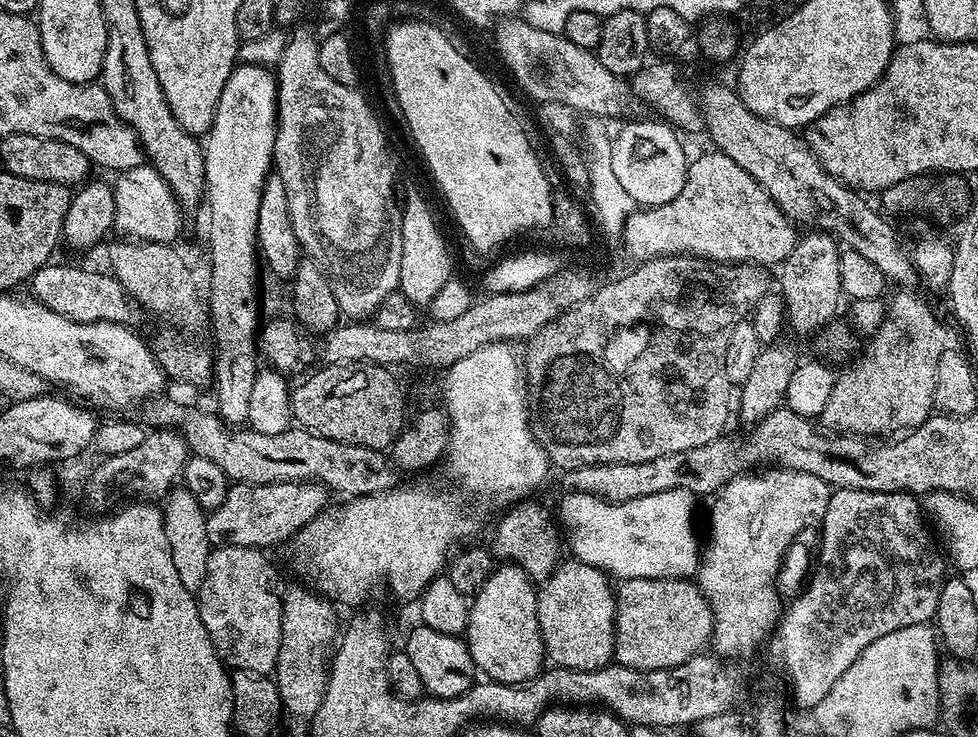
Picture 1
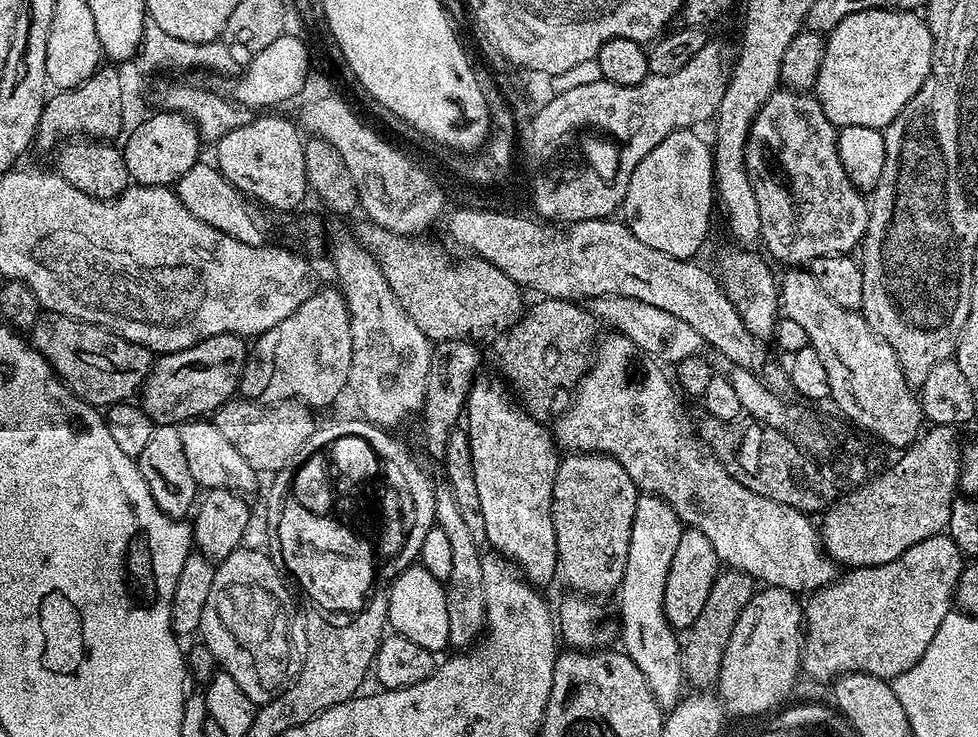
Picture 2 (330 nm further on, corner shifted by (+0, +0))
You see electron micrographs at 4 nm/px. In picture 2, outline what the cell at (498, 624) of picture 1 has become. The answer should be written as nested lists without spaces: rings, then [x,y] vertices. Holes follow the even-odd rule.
[[[481,375],[472,383],[466,405],[466,431],[470,442],[470,458],[474,462],[474,483],[478,486],[478,502],[482,502],[482,518],[486,522],[486,544],[491,551],[512,561],[521,576],[533,586],[548,584],[558,576],[558,546],[552,521],[554,478],[562,456],[553,433],[543,423],[524,411],[512,399],[507,385]]]

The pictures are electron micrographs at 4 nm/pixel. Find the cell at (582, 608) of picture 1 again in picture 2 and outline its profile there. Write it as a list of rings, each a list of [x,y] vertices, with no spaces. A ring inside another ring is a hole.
[[[573,452],[565,455],[558,466],[558,474],[554,478],[554,498],[552,499],[552,521],[554,522],[554,534],[558,546],[558,572],[569,584],[571,591],[593,598],[604,598],[607,592],[615,593],[619,589],[624,571],[626,570],[626,558],[630,554],[630,530],[634,526],[634,514],[636,513],[636,498],[638,489],[635,482],[622,470],[622,466],[614,458],[605,456],[603,452]]]

